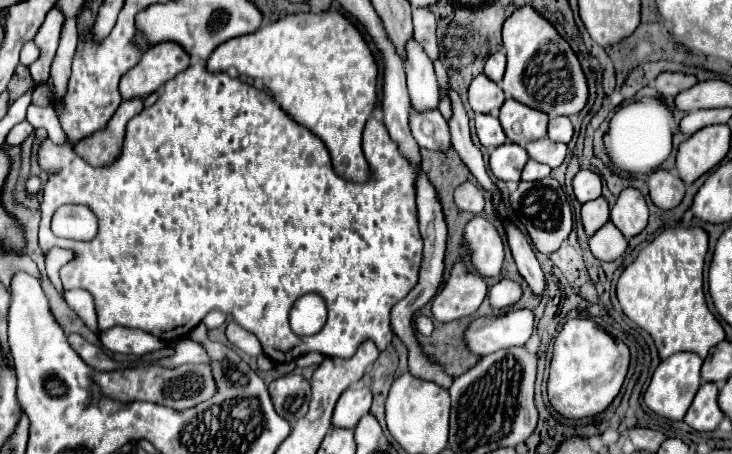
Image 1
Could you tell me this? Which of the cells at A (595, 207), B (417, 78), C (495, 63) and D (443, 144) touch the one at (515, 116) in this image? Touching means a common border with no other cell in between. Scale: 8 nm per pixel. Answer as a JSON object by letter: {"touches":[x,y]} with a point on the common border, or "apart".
{"A":"apart","B":"apart","C":"apart","D":"apart"}

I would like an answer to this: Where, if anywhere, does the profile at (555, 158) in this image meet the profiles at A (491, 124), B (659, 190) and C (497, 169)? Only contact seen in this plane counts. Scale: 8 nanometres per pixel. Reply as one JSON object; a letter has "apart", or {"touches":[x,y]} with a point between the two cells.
{"A":"apart","B":"apart","C":{"touches":[527,152]}}

